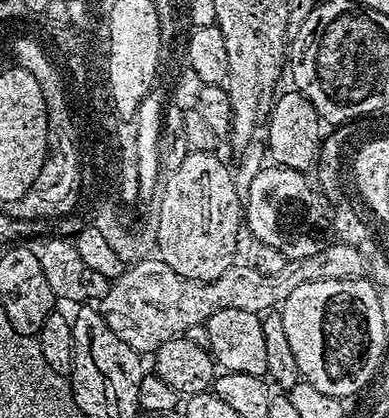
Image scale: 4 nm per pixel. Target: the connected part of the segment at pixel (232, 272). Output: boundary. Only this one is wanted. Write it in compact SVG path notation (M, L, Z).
M324 243L317 254L309 254L309 258L290 261L281 274L261 274L250 262L236 262L215 281L205 282L183 278L160 258L142 259L114 277L111 289L98 301L97 307L109 330L113 330L121 342L141 354L154 354L163 343L182 337L190 327L206 324L209 317L222 308L267 314L282 306L289 294L302 284L364 279L368 271L364 249L334 243Z

